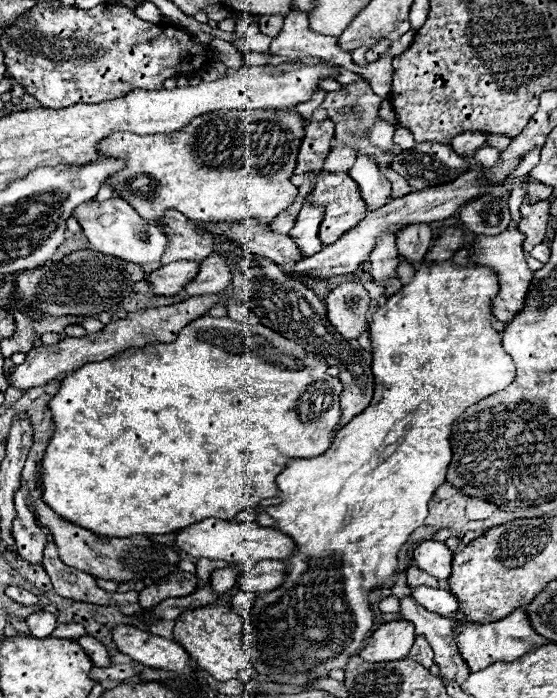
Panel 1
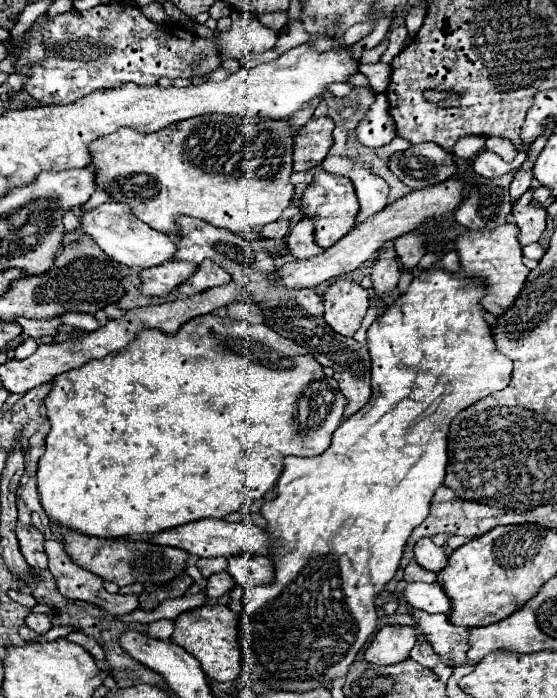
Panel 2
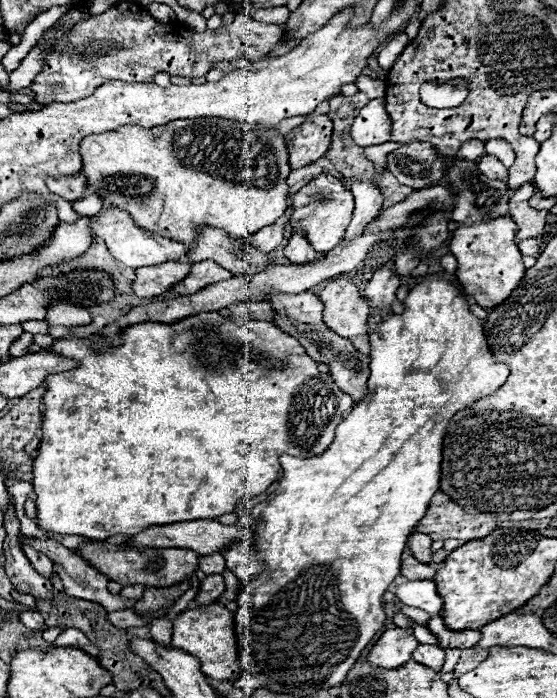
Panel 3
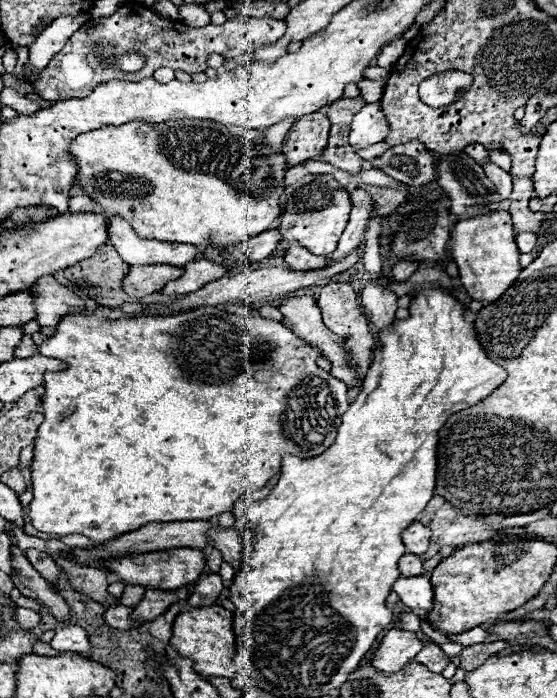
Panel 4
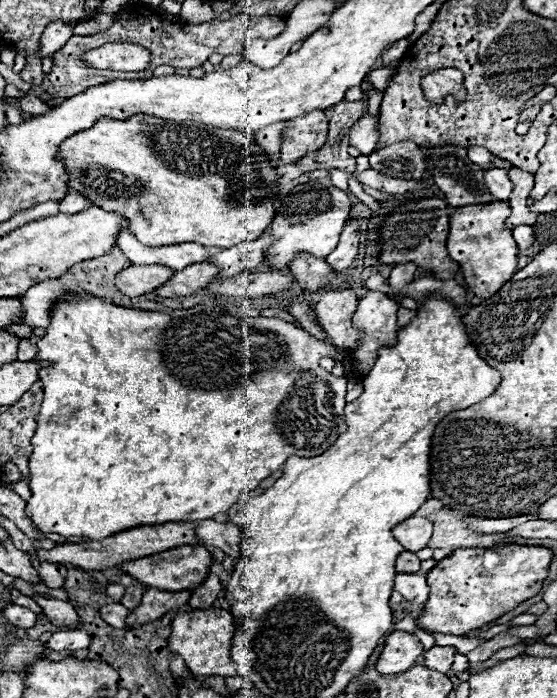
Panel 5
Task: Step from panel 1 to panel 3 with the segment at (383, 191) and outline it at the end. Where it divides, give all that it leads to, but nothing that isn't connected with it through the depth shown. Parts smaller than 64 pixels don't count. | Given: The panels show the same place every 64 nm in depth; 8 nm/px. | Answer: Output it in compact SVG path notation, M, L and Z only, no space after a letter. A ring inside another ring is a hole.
M354 180L352 182L352 194L354 194L356 206L352 212L352 222L346 228L344 242L356 240L364 232L366 224L380 214L380 206L382 206L382 192L378 190L378 186L374 182Z

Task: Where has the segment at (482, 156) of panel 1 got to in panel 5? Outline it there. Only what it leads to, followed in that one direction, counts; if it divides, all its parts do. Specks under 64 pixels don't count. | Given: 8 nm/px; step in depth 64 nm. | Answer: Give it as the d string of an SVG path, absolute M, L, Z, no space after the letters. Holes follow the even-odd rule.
M490 168L484 172L484 184L486 190L498 198L498 200L508 200L510 192L512 192L512 182L508 180L508 174L502 168Z

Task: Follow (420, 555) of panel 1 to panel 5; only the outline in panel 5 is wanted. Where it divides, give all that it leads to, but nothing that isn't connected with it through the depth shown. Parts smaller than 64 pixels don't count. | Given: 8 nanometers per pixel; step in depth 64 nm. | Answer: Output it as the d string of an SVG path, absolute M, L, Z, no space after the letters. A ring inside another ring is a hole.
M410 516L404 522L400 522L398 526L394 526L392 534L394 538L408 550L408 552L418 552L422 548L426 548L430 536L432 536L434 524L422 516Z

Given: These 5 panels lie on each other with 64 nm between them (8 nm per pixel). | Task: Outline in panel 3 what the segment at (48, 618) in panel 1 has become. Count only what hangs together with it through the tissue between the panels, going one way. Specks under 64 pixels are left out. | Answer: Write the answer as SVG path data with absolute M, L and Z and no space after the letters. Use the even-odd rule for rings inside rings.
M24 610L24 612L20 612L20 622L22 622L26 628L30 628L30 630L42 630L44 618L40 616L40 612Z

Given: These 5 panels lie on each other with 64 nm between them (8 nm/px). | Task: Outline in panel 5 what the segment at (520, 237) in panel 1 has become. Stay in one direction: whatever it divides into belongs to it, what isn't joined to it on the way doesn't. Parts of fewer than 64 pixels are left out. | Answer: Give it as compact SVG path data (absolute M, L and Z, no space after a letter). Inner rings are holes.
M496 200L488 204L468 204L454 208L450 216L450 232L446 240L448 254L454 262L460 264L466 284L480 298L490 298L492 294L496 294L502 284L508 282L516 272L518 246L512 240L512 232L504 226L508 214L508 204Z

